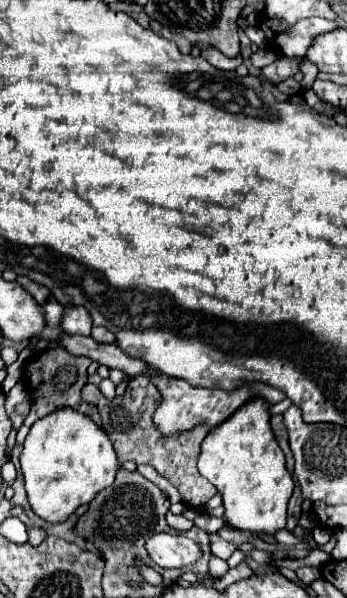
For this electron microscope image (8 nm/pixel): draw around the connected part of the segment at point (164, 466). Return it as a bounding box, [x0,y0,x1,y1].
[81,377,217,509]

